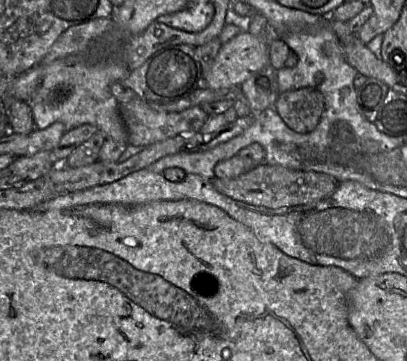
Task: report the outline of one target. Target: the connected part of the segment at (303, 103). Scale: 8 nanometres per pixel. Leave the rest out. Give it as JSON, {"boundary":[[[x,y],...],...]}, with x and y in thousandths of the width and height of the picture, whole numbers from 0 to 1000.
{"boundary":[[[742,241],[686,260],[673,299],[725,366],[771,363],[799,305],[799,274],[779,244]]]}

